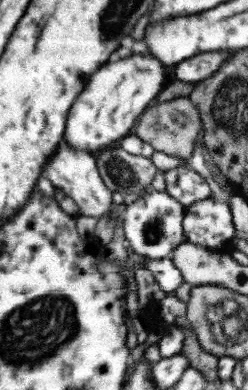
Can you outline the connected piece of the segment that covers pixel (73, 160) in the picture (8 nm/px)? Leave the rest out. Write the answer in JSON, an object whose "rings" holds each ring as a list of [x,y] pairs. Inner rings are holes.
{"rings":[[[67,141],[58,145],[56,154],[53,154],[45,165],[45,175],[56,188],[62,189],[69,197],[72,197],[80,207],[80,214],[89,217],[110,216],[111,189],[107,187],[98,167],[98,159],[91,153],[74,148]]]}

